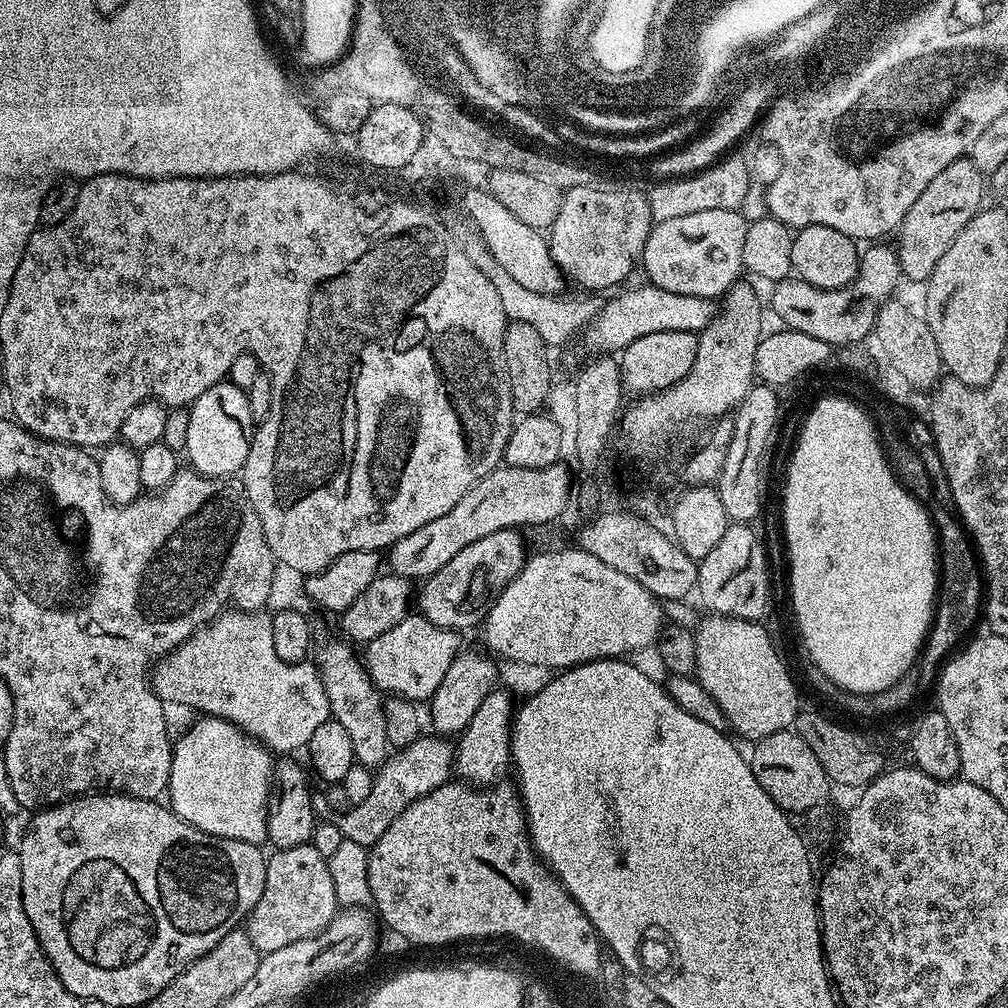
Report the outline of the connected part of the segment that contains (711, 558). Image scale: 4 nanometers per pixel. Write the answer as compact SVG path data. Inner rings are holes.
M729 523L726 534L722 534L722 539L718 541L718 546L714 546L714 550L710 550L710 554L706 554L706 558L699 561L695 591L700 592L700 600L709 608L709 613L735 620L761 619L760 615L768 608L768 560L764 557L764 548L752 526Z

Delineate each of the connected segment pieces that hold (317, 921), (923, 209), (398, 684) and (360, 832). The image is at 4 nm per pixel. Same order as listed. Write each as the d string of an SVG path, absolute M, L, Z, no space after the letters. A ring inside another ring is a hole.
M310 842L302 846L288 847L273 851L267 859L266 886L263 887L262 896L252 908L246 921L246 931L256 948L263 954L282 950L292 942L320 934L330 924L338 911L334 882L330 877L327 857L318 853L316 847Z
M961 158L950 162L926 190L922 190L918 202L910 206L904 223L899 229L900 244L898 255L900 257L900 271L905 277L912 280L926 282L938 266L938 258L950 250L950 242L958 238L958 234L981 211L984 200L984 184L986 188L985 173L971 158ZM981 203L981 204L980 204Z
M409 614L398 626L390 626L386 634L378 634L378 638L371 640L363 649L362 659L381 693L402 700L428 702L438 686L442 686L442 678L446 678L446 670L450 670L454 658L461 655L460 636L459 631L434 626L424 616Z
M421 734L410 746L389 755L386 763L380 765L373 775L370 796L341 813L336 823L345 840L371 848L404 809L418 798L449 783L453 776L453 741L438 734Z

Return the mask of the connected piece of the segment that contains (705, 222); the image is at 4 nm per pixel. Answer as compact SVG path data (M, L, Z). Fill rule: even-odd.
M737 209L730 210L698 210L698 214L682 214L682 218L666 218L659 222L653 223L651 232L646 238L646 246L642 257L642 272L648 275L647 279L655 286L662 290L670 290L670 294L694 294L698 298L720 298L724 293L741 279L740 272L745 271L744 263L742 262L742 246L746 242L746 230L749 226L747 219L743 220L740 217L741 213Z

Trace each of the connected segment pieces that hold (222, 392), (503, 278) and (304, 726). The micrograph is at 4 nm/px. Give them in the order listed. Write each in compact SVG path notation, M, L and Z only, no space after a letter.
M231 382L212 384L193 404L190 404L190 431L186 433L184 452L193 469L202 476L232 478L239 473L246 462L250 433L254 421L250 414L250 402L245 389Z
M453 223L451 225L452 234L462 246L466 258L470 258L470 262L474 262L474 266L478 266L478 270L482 270L486 278L490 278L490 284L495 287L509 321L526 322L528 326L533 326L534 330L541 334L543 340L552 348L572 341L595 323L606 303L603 297L594 296L588 299L591 300L588 302L582 298L558 298L559 295L556 294L527 289L526 286L515 281L507 270L502 270L498 262L494 262L486 242L471 223L463 223Z
M225 610L212 623L204 625L189 640L163 657L155 665L150 679L156 695L169 705L189 704L197 708L197 713L229 720L249 736L255 736L273 753L279 754L303 749L310 742L315 728L330 718L326 690L317 665L308 663L278 658L278 650L274 650L271 615L263 611Z

